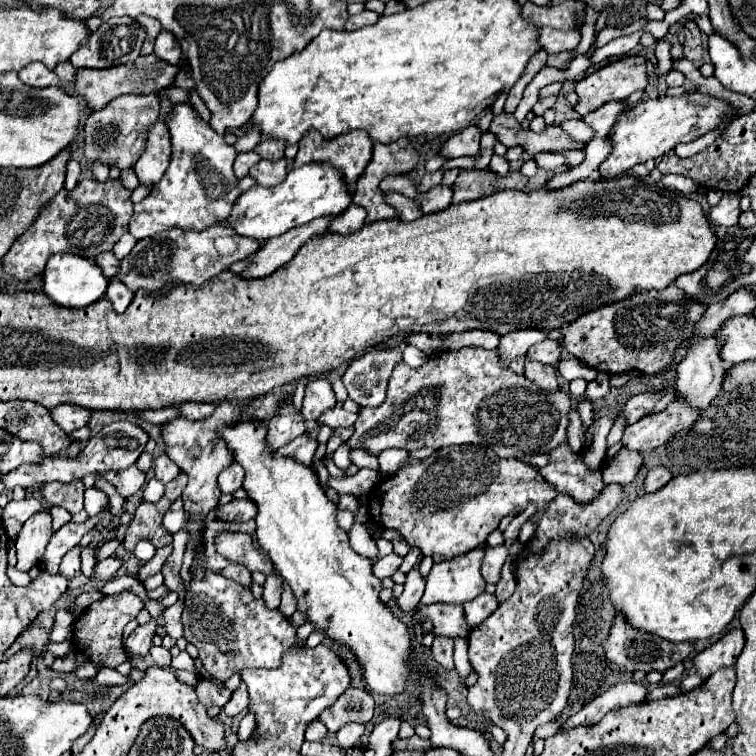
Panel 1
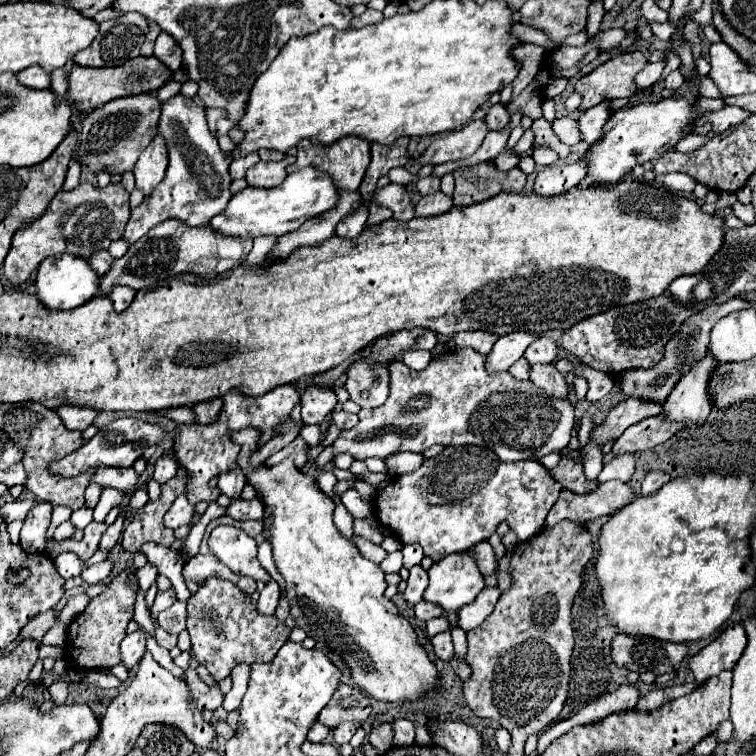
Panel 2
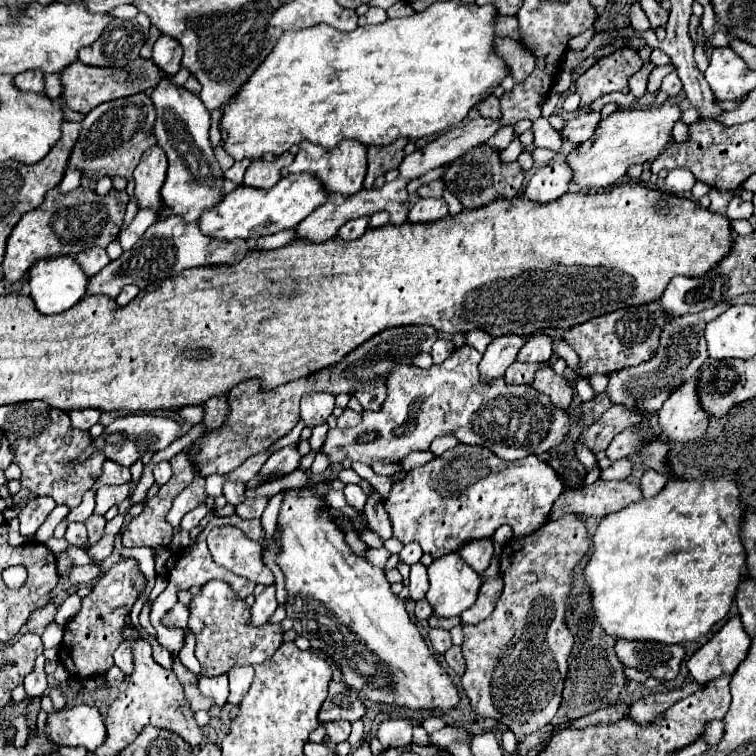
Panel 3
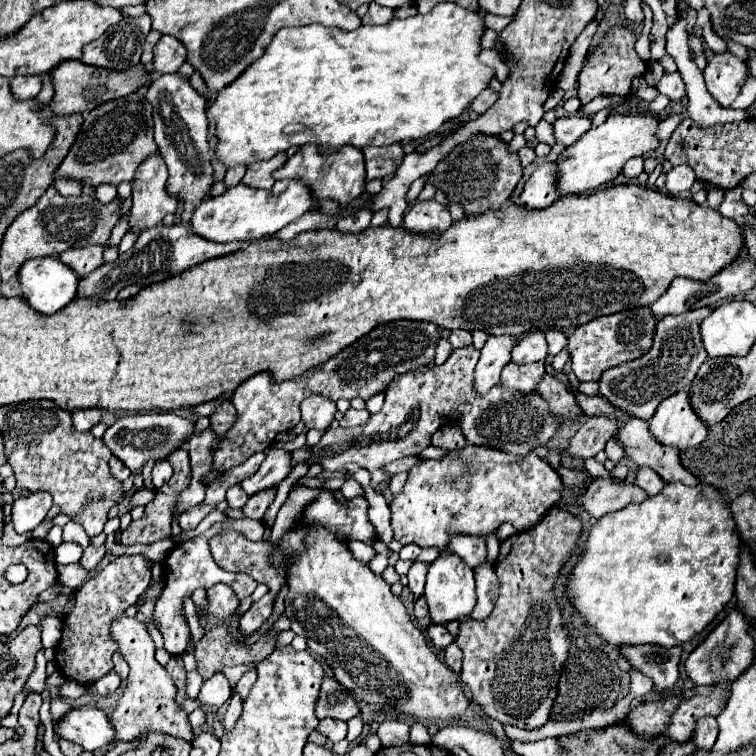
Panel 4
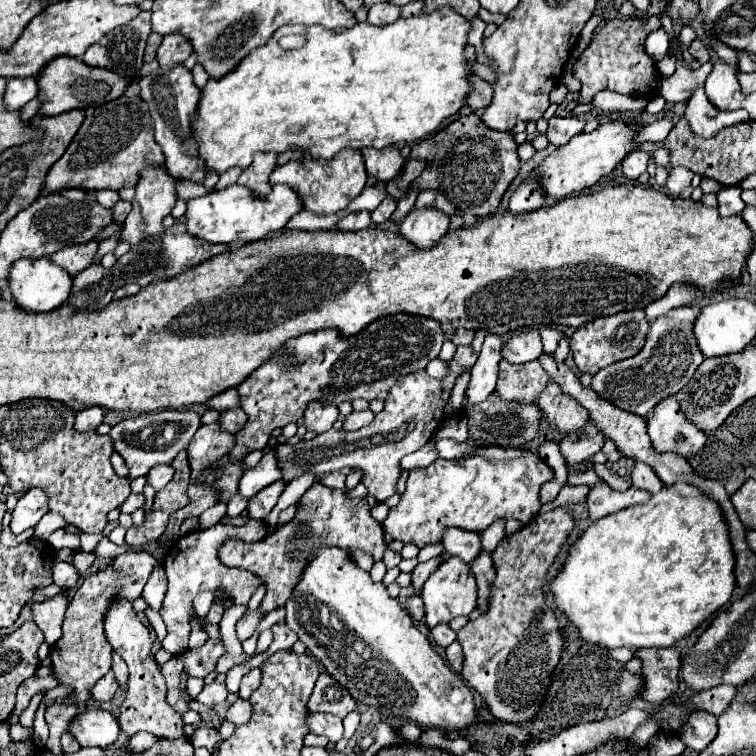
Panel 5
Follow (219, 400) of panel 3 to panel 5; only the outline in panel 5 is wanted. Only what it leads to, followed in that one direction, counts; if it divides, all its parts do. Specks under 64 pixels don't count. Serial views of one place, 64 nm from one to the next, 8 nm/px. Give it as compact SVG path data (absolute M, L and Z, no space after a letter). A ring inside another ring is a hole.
M230 408L230 410L224 410L224 412L220 412L220 418L218 418L218 422L220 422L220 430L224 430L224 432L236 432L236 428L242 428L244 426L244 412L240 410L240 408Z

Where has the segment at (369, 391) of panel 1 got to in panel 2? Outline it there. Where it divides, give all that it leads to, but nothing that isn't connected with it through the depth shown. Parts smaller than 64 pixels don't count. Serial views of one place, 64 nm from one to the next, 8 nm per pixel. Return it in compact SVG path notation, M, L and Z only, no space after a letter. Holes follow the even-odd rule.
M358 358L350 364L344 388L350 400L362 408L382 406L388 398L388 364L374 364Z

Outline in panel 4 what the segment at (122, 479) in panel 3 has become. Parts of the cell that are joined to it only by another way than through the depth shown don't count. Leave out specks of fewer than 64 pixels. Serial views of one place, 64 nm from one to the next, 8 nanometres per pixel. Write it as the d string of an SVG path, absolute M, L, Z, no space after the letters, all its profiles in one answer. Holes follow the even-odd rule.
M112 458L112 460L108 462L108 466L110 466L110 474L112 474L116 480L126 480L126 478L130 476L130 470L124 468L124 464L120 464L120 460L116 460L116 458Z

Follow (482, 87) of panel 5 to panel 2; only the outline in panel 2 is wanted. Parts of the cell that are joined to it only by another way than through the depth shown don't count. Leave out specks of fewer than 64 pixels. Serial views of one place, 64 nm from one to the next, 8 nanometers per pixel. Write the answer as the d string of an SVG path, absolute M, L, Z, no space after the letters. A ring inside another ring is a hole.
M496 104L496 106L492 106L492 108L488 110L484 122L486 122L486 126L488 126L490 130L504 130L504 128L510 124L510 112L506 110L506 106Z

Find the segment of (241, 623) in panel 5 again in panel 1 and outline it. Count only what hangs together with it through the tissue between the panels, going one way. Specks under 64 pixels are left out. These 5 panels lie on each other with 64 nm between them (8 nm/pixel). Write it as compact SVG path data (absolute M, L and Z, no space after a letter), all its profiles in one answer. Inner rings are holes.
M268 574L264 582L264 602L268 608L278 608L280 604L280 594L282 594L282 576L280 574Z

